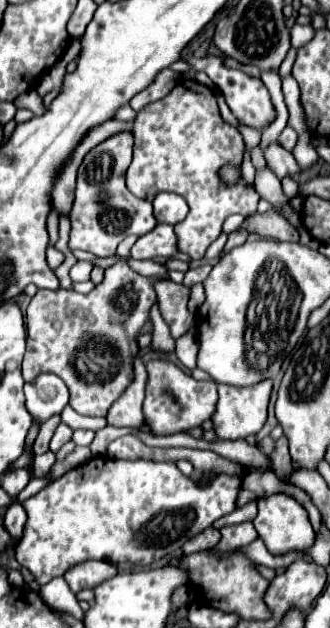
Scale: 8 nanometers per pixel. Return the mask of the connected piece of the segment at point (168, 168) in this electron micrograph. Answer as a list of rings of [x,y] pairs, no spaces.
[[[191,79],[179,83],[167,97],[143,107],[133,127],[135,149],[127,169],[127,187],[133,195],[155,195],[173,191],[189,203],[189,215],[175,225],[177,247],[191,259],[201,259],[207,247],[221,235],[223,221],[233,215],[251,215],[257,211],[259,193],[243,177],[235,183],[225,183],[219,177],[221,167],[241,165],[243,137],[223,121],[213,91]]]

